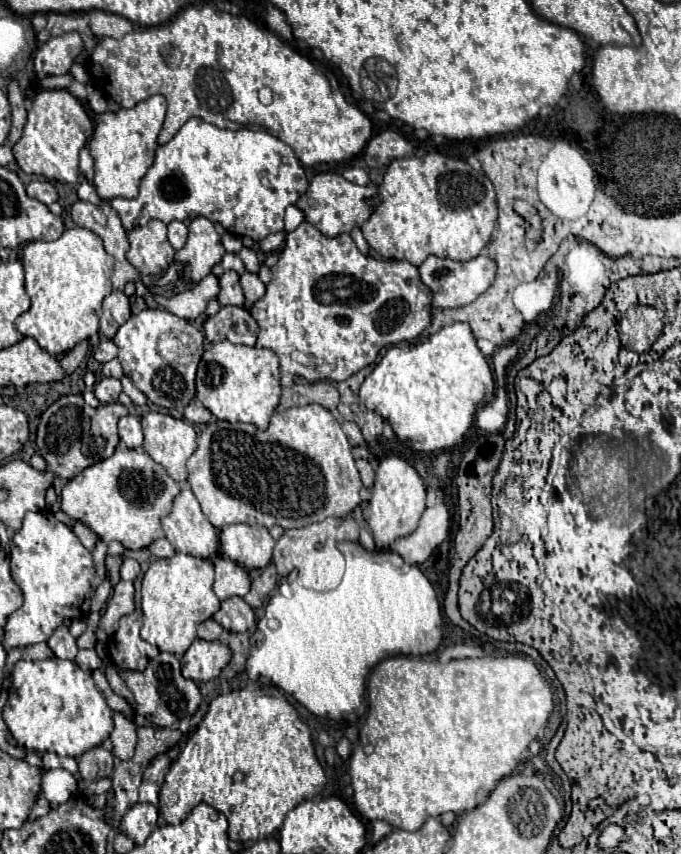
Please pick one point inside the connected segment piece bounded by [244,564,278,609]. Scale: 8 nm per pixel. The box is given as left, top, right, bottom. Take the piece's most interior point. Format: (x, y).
(264, 580)

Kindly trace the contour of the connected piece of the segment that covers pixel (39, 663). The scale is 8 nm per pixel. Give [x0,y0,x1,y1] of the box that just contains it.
[2,658,114,758]

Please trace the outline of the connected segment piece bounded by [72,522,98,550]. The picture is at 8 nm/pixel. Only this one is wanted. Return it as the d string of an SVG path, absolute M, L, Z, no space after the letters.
M76 522L72 530L74 530L74 534L80 538L80 542L82 542L88 550L94 550L94 544L98 542L98 536L96 536L88 526L84 526L82 522Z

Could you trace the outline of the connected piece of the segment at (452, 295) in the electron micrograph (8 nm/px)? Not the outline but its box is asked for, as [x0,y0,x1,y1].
[420,254,496,310]

